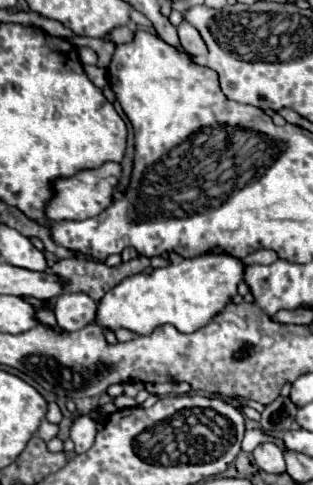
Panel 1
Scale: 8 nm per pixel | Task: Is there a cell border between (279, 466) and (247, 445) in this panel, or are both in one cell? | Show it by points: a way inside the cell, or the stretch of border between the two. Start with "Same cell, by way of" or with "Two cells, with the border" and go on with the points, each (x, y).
Two cells, with the border (252, 454), (259, 445), (269, 441), (272, 441), (284, 450)

